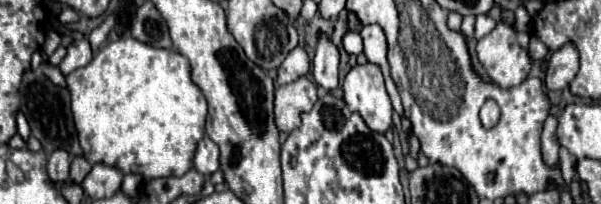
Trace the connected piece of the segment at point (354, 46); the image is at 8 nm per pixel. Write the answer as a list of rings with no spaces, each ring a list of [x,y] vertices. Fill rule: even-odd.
[[[347,32],[343,36],[343,48],[347,54],[361,54],[363,52],[363,46],[361,46],[361,36],[357,32]]]

